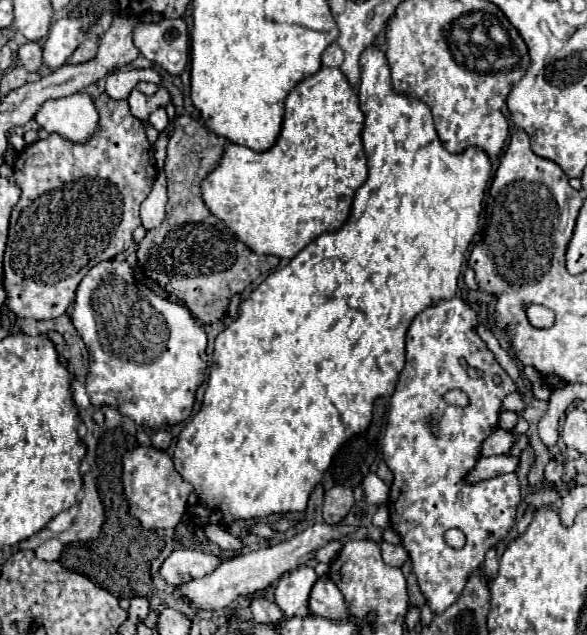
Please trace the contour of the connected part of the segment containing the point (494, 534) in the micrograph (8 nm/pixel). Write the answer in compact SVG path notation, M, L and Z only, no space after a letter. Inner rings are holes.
M459 297L441 299L415 317L407 331L407 363L399 375L397 389L391 397L389 421L383 437L383 461L395 475L389 495L391 527L401 537L401 545L411 557L413 573L433 615L443 613L459 599L469 577L473 577L481 569L485 553L489 549L495 549L497 543L515 525L517 507L521 503L521 483L517 473L499 475L495 479L479 483L467 481L469 471L479 461L483 441L499 429L499 413L503 399L509 393L517 391L517 385L497 363L493 351L485 347L475 327L477 311ZM449 389L465 391L469 397L469 405L447 405L443 401L443 395ZM447 529L461 529L465 533L467 543L463 549L457 551L445 543Z

